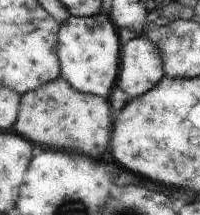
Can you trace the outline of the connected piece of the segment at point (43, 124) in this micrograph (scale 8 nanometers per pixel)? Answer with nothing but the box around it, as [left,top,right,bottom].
[16,77,113,159]

